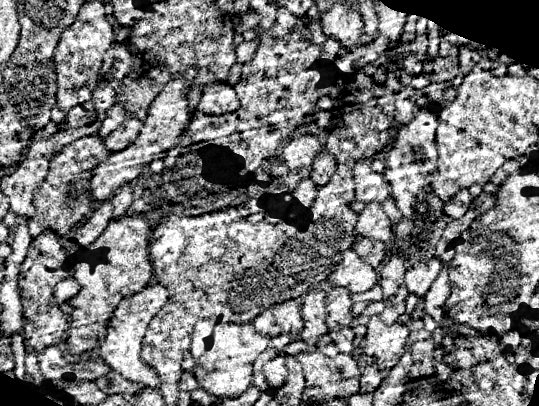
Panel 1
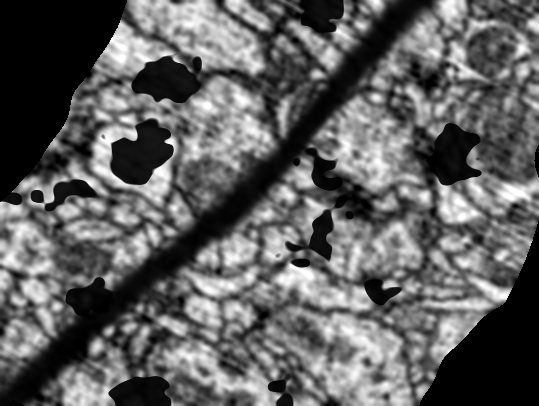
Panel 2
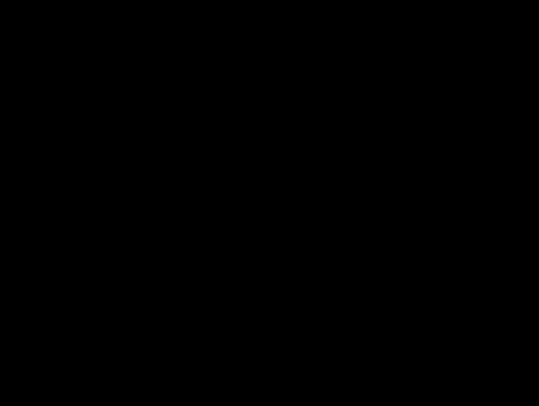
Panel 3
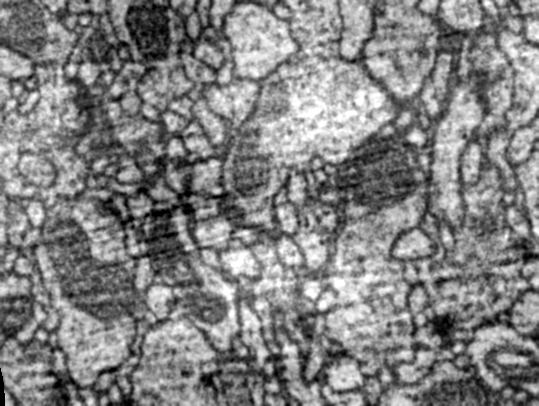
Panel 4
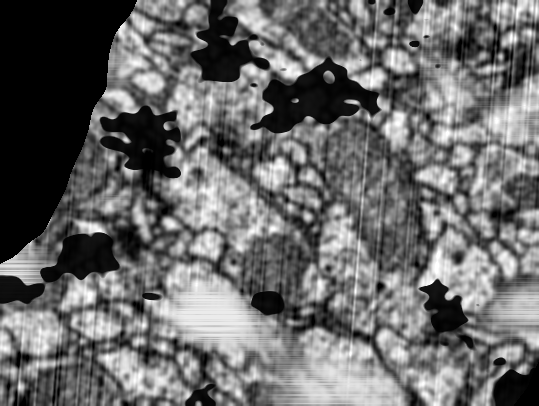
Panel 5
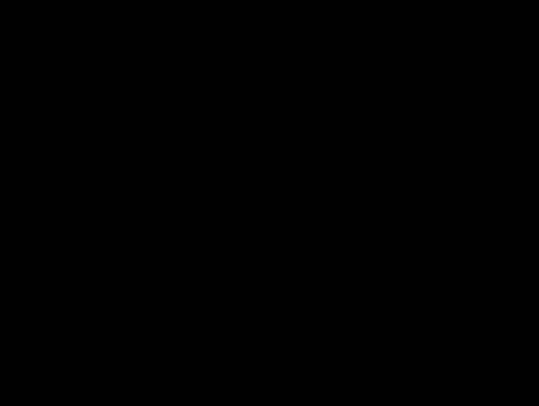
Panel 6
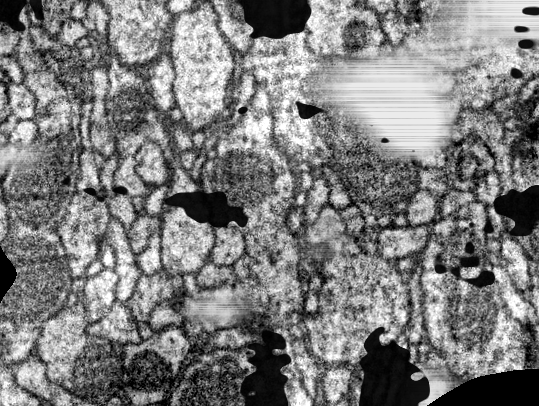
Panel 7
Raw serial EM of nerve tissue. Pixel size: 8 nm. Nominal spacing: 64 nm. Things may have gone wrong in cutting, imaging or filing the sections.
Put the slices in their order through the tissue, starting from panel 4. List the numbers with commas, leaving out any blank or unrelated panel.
4, 1, 2, 5, 7

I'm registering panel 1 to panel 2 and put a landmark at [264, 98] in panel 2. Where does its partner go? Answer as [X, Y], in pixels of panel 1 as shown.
[174, 223]

